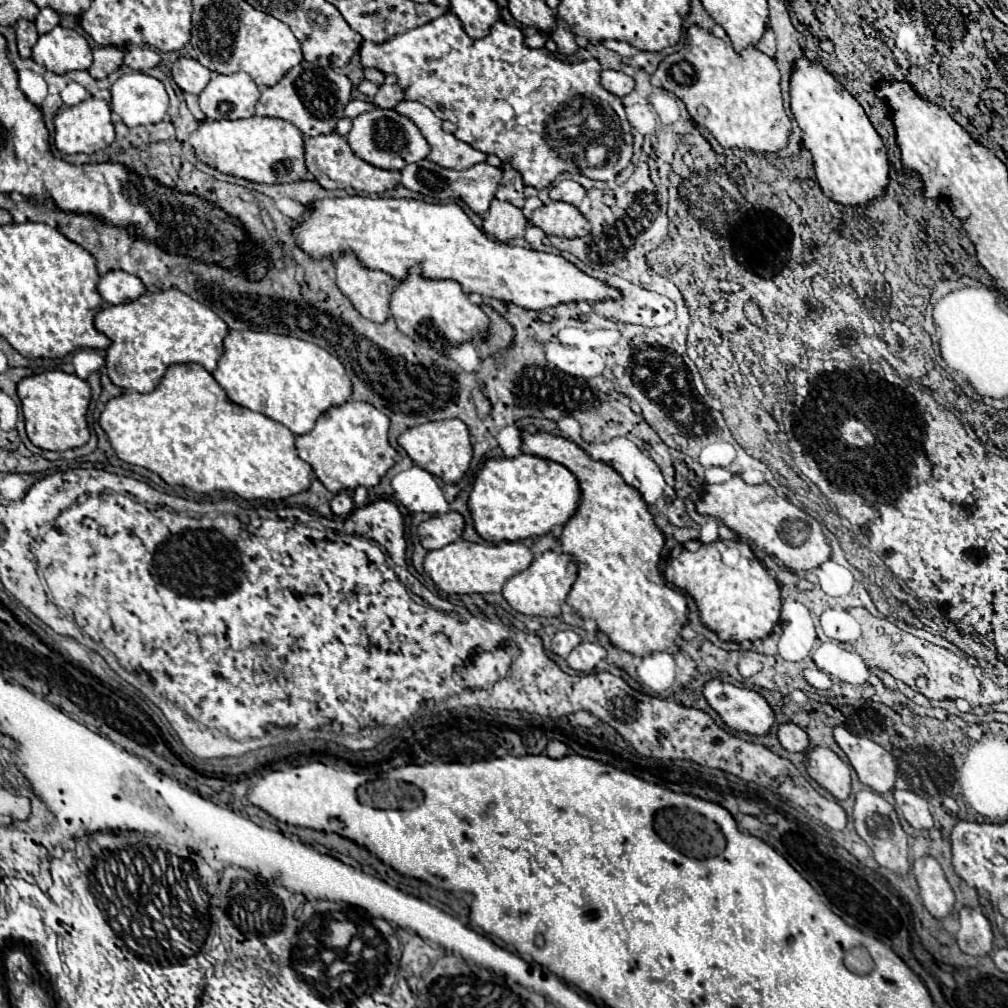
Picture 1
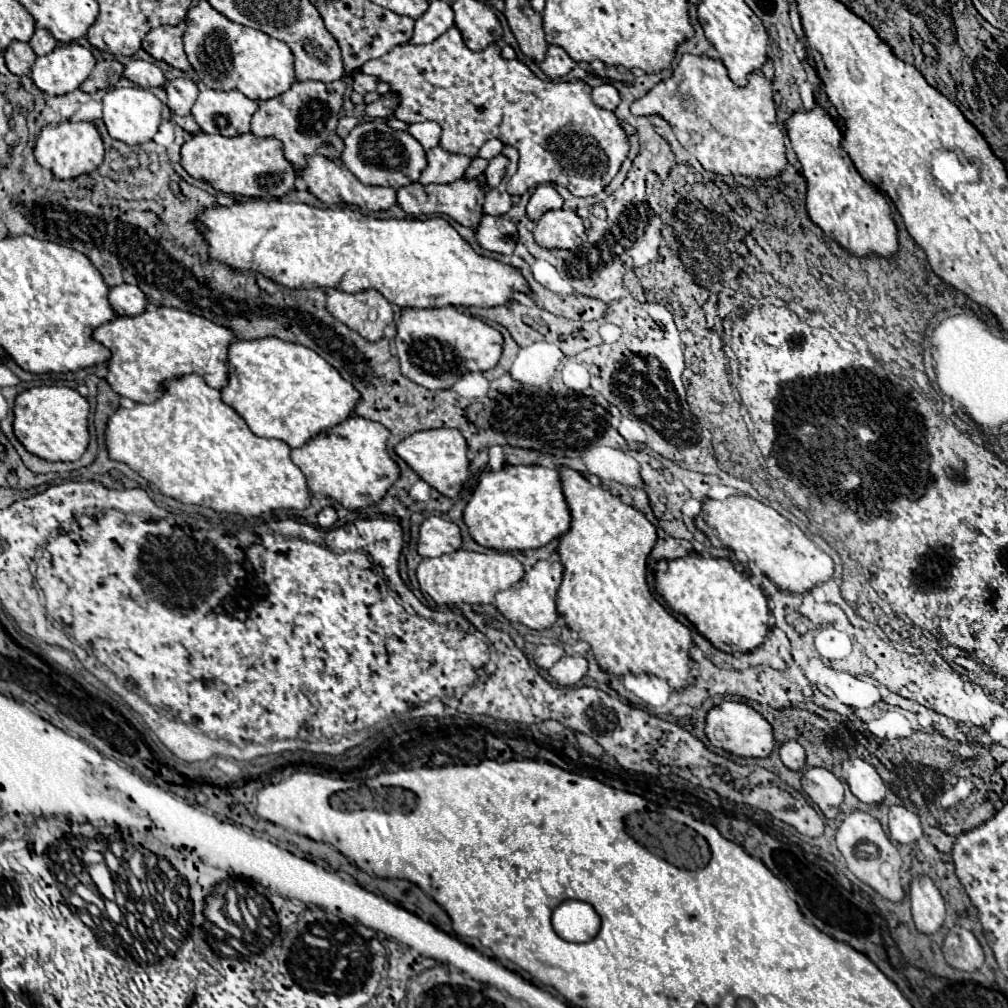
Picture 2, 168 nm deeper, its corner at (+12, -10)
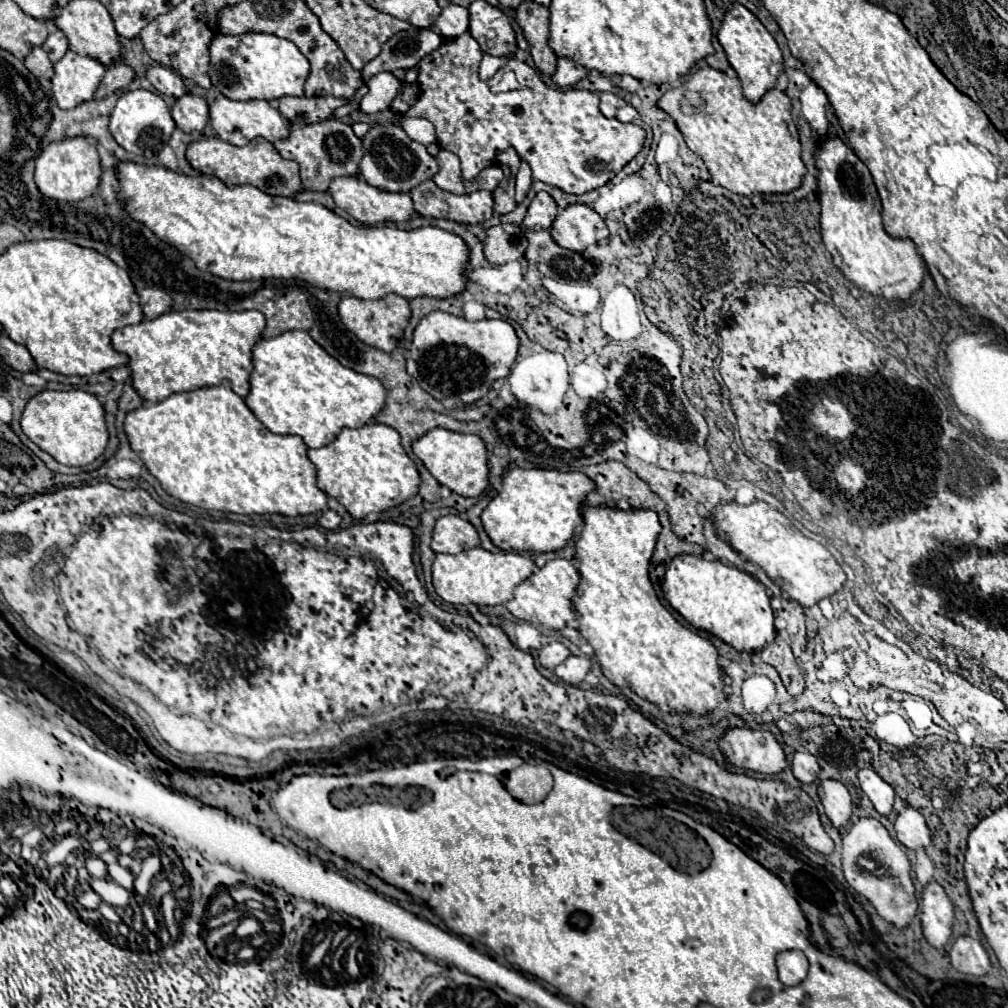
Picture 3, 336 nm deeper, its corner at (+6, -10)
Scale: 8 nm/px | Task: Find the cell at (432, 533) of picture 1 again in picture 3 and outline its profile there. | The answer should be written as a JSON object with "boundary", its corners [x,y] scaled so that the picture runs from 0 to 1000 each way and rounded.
{"boundary":[[[440,511],[433,517],[427,541],[431,549],[456,549],[472,541],[476,541],[474,529],[460,513]]]}

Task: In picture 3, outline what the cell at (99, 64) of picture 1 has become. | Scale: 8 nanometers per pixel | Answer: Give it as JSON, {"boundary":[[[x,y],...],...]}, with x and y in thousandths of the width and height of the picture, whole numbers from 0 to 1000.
{"boundary":[[[115,61],[115,63],[107,64],[105,66],[105,74],[103,74],[103,78],[101,78],[101,82],[99,82],[93,98],[99,99],[103,97],[103,94],[107,94],[107,92],[123,88],[131,78],[133,78],[133,68],[127,63]]]}

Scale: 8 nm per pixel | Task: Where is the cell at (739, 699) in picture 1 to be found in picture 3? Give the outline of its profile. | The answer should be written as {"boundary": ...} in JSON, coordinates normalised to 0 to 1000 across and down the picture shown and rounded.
{"boundary":[[[724,721],[712,735],[720,755],[734,763],[752,765],[758,769],[774,767],[782,757],[774,737],[764,725],[744,721]]]}

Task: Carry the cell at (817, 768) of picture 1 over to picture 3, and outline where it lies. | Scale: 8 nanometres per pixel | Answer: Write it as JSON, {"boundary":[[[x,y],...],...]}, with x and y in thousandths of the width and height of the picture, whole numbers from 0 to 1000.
{"boundary":[[[829,773],[815,775],[812,779],[812,791],[827,820],[841,818],[843,809],[845,809],[845,793],[843,793],[841,783],[833,775]]]}

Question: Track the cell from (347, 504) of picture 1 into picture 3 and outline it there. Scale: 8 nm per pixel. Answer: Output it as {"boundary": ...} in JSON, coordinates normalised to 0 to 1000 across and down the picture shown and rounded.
{"boundary":[[[323,505],[323,507],[319,507],[315,519],[317,519],[321,525],[333,525],[333,523],[337,521],[337,511],[335,511],[333,507]]]}

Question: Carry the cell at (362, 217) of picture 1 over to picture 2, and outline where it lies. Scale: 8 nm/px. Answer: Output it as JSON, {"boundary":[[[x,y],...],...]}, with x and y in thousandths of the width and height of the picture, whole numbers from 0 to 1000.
{"boundary":[[[236,197],[230,203],[216,203],[210,207],[202,207],[196,215],[194,215],[194,225],[200,227],[200,235],[202,241],[206,245],[206,253],[208,257],[232,267],[232,269],[252,269],[252,271],[260,271],[262,275],[270,277],[276,283],[282,283],[286,287],[298,287],[298,285],[331,285],[343,291],[355,291],[355,289],[363,289],[363,287],[373,287],[377,289],[387,301],[397,303],[397,305],[492,305],[492,303],[502,303],[508,299],[508,291],[520,291],[524,287],[520,275],[506,263],[494,261],[490,257],[478,255],[474,253],[454,231],[452,227],[440,217],[440,215],[427,215],[427,217],[373,217],[373,215],[365,215],[359,213],[355,209],[349,209],[345,205],[341,207],[315,207],[315,205],[308,205],[304,201],[282,201],[278,197]]]}

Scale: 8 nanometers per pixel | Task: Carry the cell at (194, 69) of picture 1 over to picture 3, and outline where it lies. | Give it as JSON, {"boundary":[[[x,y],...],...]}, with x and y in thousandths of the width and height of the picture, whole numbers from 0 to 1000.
{"boundary":[[[183,92],[171,106],[171,118],[185,132],[200,130],[206,120],[206,102],[198,94]]]}

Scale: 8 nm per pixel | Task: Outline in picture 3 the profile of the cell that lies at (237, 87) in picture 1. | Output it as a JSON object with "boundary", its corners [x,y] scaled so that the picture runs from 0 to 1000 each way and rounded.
{"boundary":[[[216,96],[208,102],[208,124],[220,140],[226,140],[230,144],[244,144],[254,136],[272,140],[286,134],[286,124],[282,116],[266,100],[234,100],[226,96]]]}

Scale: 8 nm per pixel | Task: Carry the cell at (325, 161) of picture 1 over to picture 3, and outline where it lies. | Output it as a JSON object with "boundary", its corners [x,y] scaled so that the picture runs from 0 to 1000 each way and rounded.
{"boundary":[[[333,176],[327,182],[325,191],[329,193],[331,201],[337,207],[343,207],[351,217],[355,217],[357,221],[363,223],[373,223],[373,221],[381,221],[381,219],[403,219],[407,215],[413,213],[409,197],[405,191],[389,191],[389,189],[381,189],[375,186],[365,184],[361,178],[349,178],[349,176]]]}

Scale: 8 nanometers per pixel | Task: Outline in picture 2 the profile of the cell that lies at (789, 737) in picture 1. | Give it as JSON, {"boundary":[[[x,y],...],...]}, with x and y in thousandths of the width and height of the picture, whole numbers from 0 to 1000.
{"boundary":[[[780,735],[774,741],[774,751],[776,751],[778,759],[786,765],[796,765],[800,761],[800,749],[792,735]]]}

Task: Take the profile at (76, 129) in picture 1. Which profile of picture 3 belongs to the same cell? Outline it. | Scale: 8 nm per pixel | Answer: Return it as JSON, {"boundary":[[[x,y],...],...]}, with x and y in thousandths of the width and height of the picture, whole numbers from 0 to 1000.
{"boundary":[[[83,134],[63,136],[48,142],[36,158],[36,184],[44,195],[56,199],[79,199],[91,193],[99,182],[101,164],[97,148]]]}

